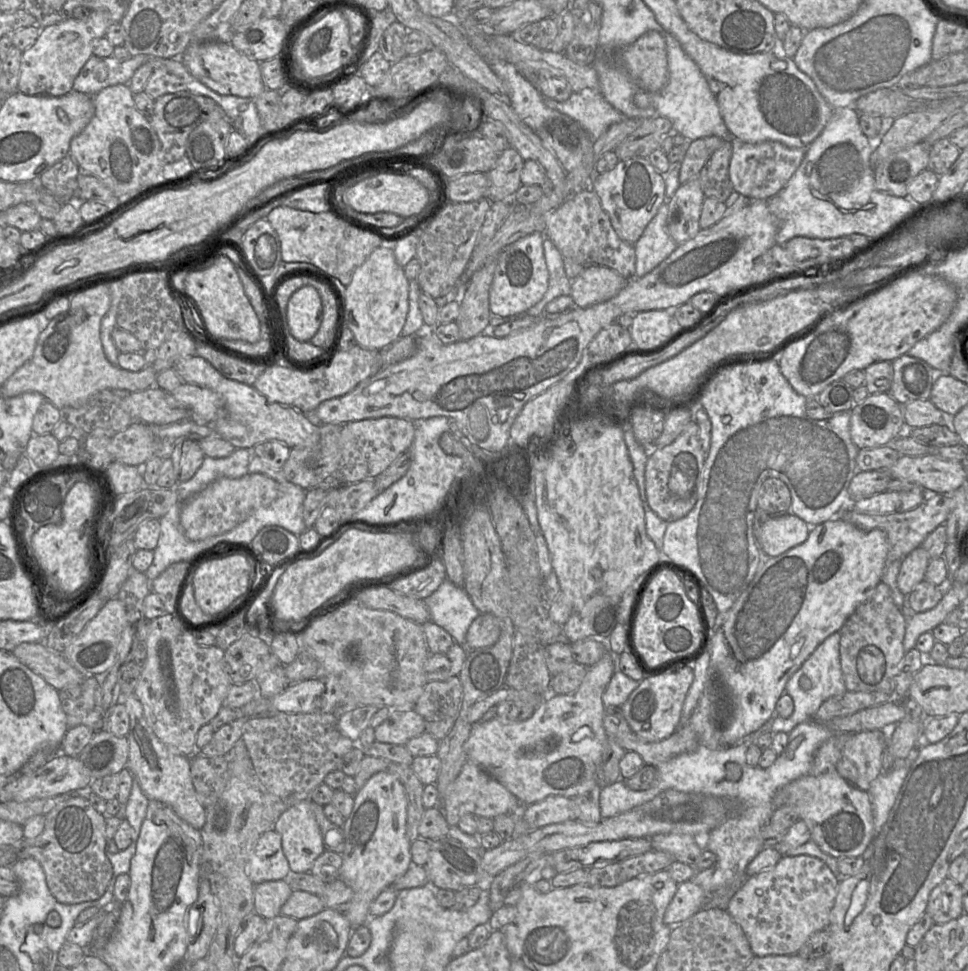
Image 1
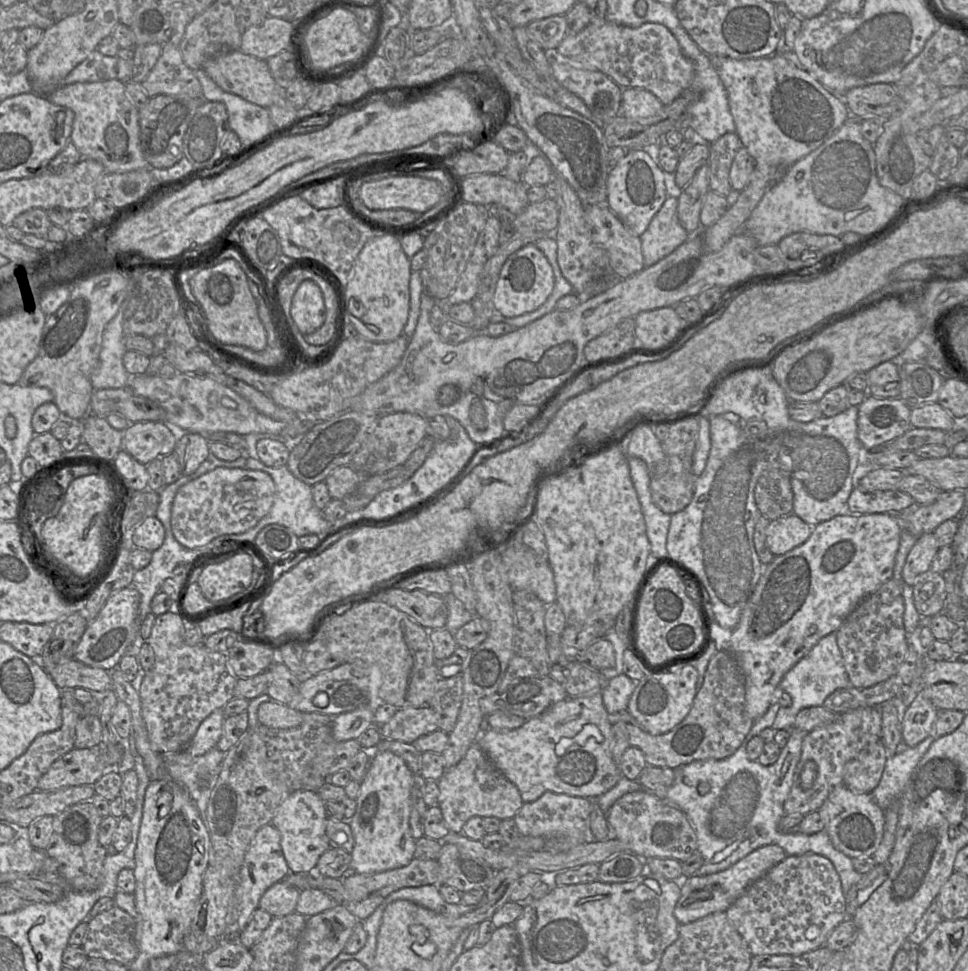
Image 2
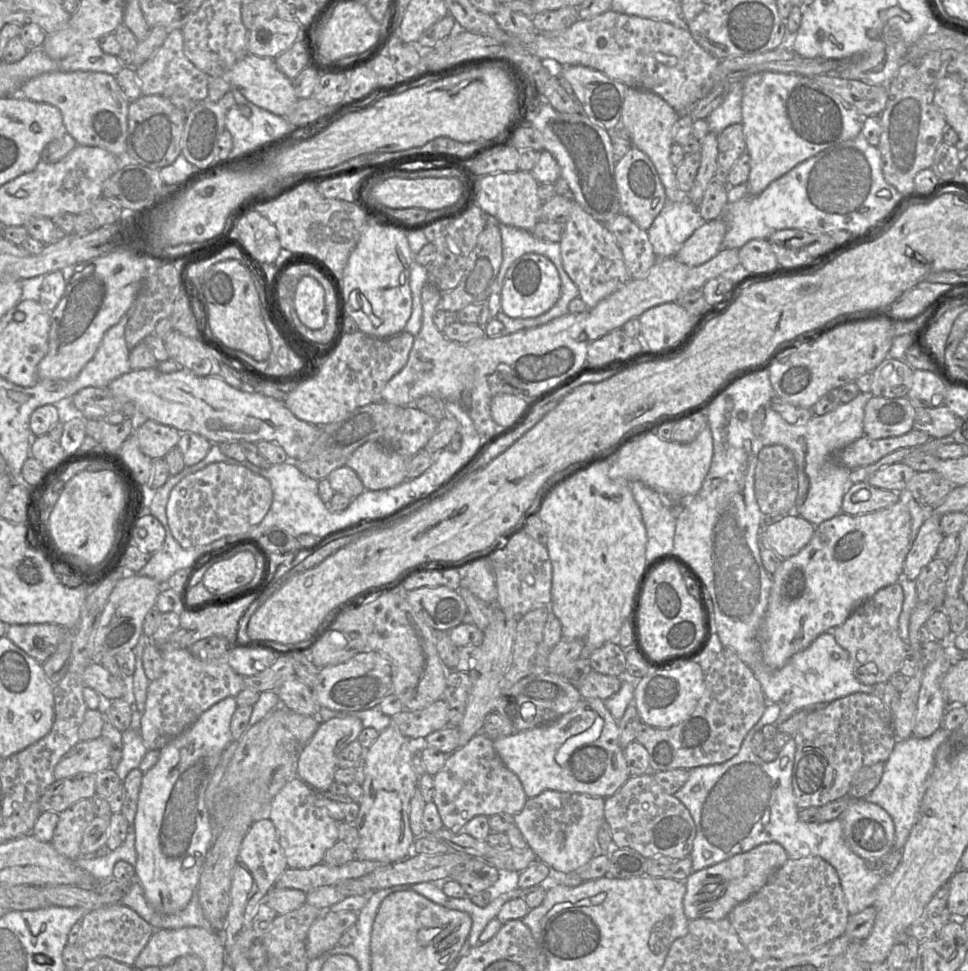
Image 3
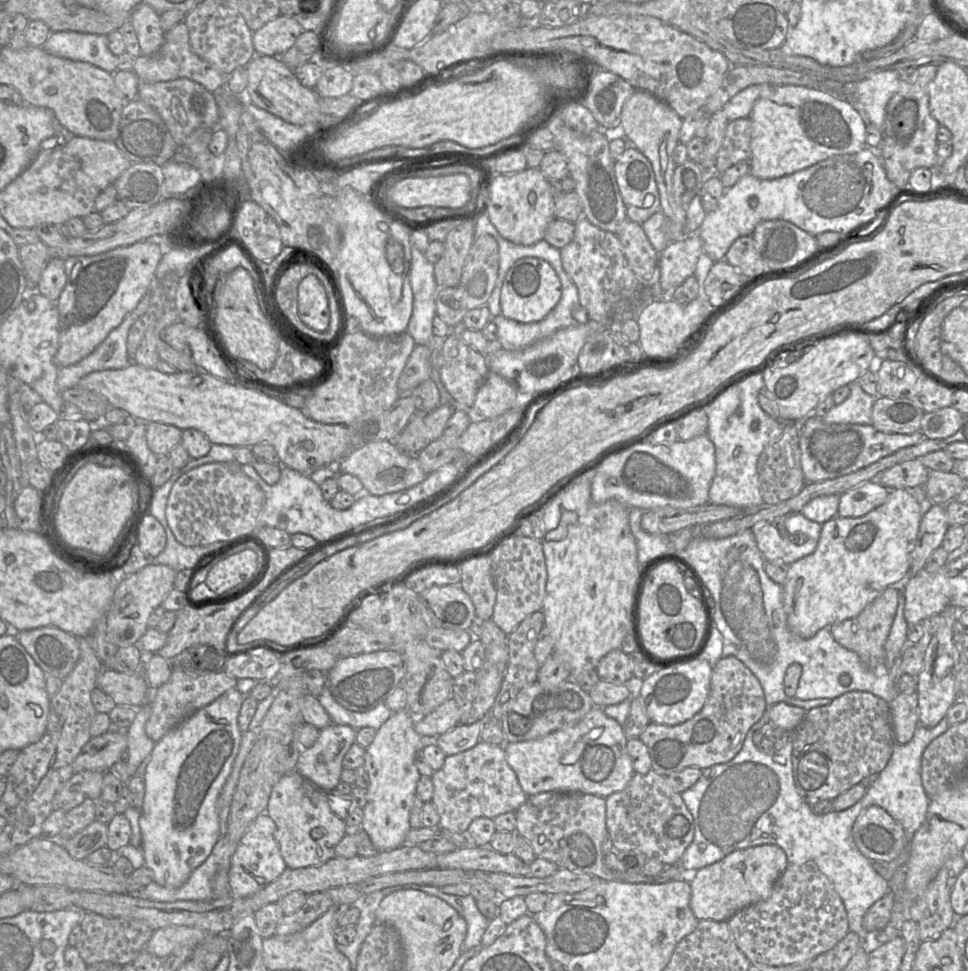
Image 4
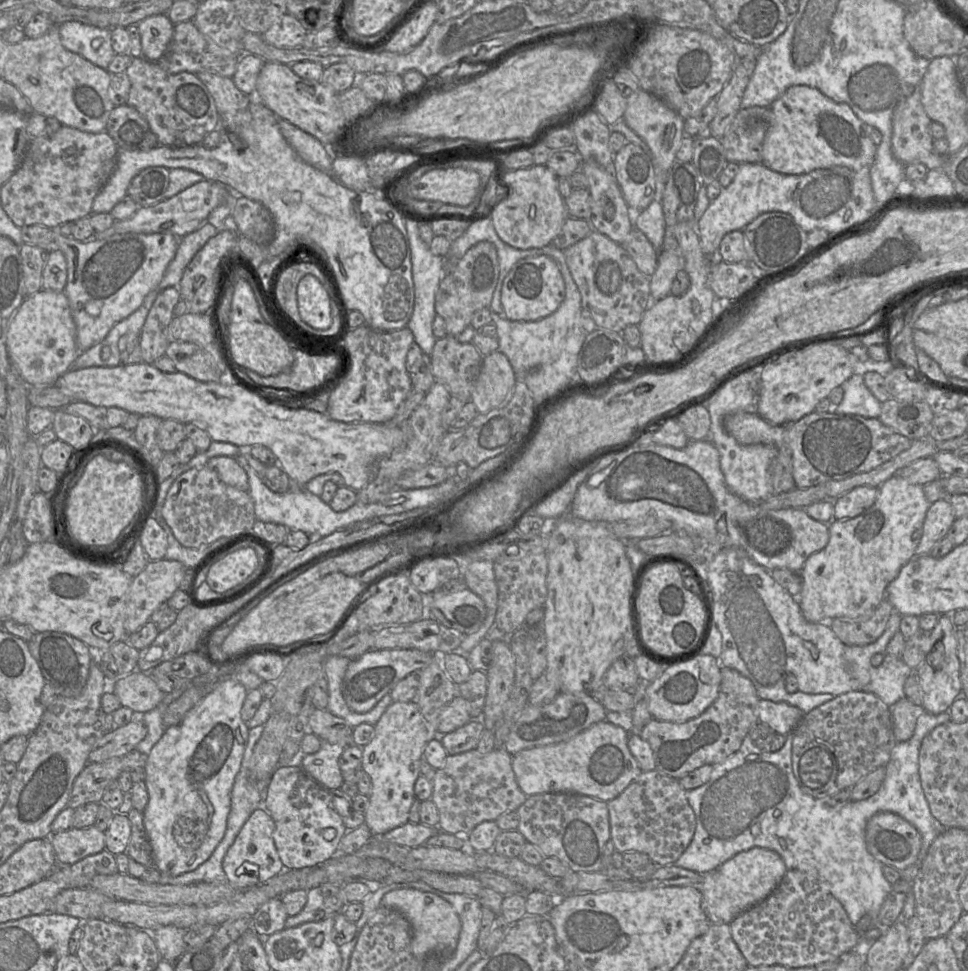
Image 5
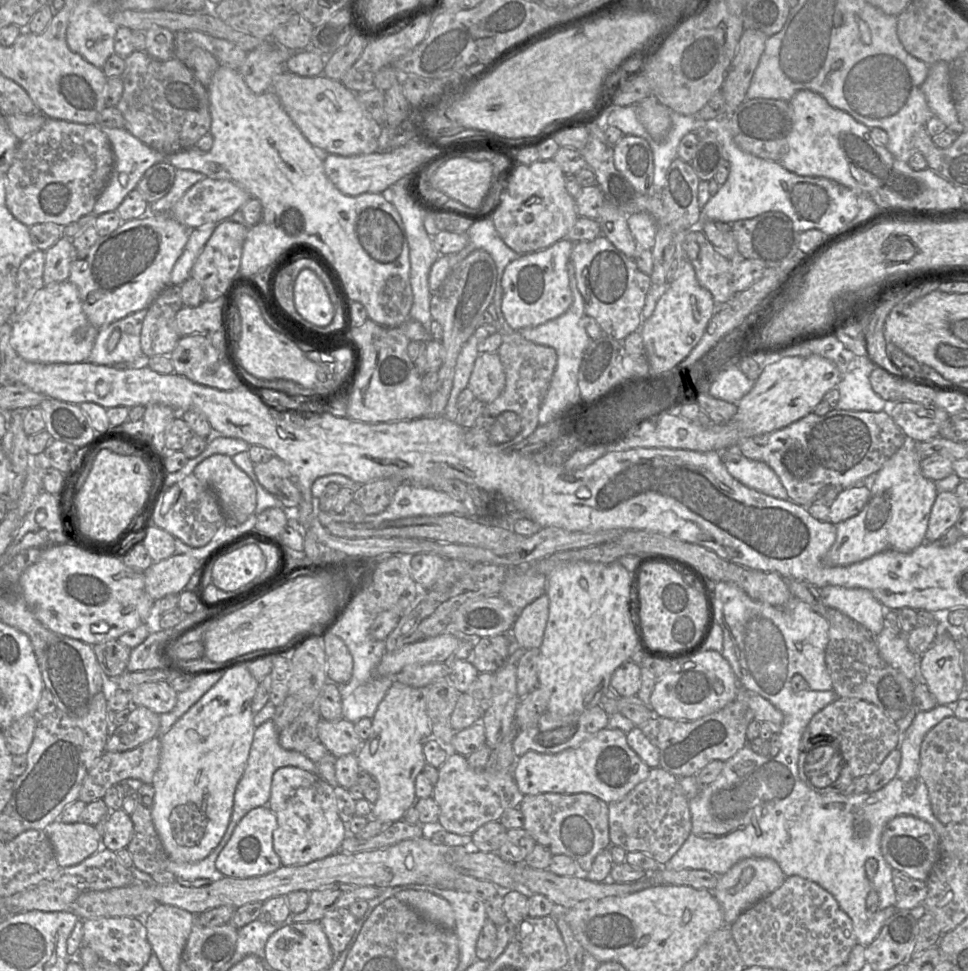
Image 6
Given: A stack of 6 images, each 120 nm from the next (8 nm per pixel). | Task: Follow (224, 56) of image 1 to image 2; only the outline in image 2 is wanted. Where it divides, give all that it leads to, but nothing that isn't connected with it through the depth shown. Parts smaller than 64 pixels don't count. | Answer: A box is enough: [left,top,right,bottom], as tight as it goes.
[202,50,278,108]

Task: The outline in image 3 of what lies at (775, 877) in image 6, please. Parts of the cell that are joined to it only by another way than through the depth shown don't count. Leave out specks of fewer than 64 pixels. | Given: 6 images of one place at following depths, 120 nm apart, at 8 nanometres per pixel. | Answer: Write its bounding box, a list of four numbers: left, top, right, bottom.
[683,842,788,920]

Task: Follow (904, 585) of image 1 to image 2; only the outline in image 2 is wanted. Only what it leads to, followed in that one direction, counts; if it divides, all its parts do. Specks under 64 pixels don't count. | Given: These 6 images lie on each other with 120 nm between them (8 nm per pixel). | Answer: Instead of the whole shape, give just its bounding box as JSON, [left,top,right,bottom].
[902,533,938,586]

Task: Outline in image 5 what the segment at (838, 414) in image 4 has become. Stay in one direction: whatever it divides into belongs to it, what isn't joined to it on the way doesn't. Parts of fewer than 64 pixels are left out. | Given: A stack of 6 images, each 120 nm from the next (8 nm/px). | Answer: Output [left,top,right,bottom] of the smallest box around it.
[835,370,882,418]

